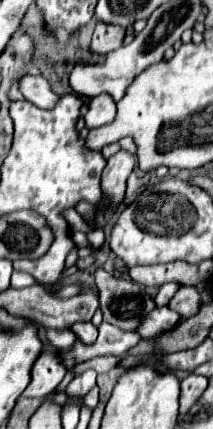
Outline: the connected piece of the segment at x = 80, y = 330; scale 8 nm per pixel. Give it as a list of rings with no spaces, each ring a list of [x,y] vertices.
[[[87,321],[87,323],[75,323],[75,327],[71,327],[71,331],[73,331],[83,343],[93,343],[93,341],[97,339],[97,335],[99,335],[99,329],[97,329],[91,321]]]

